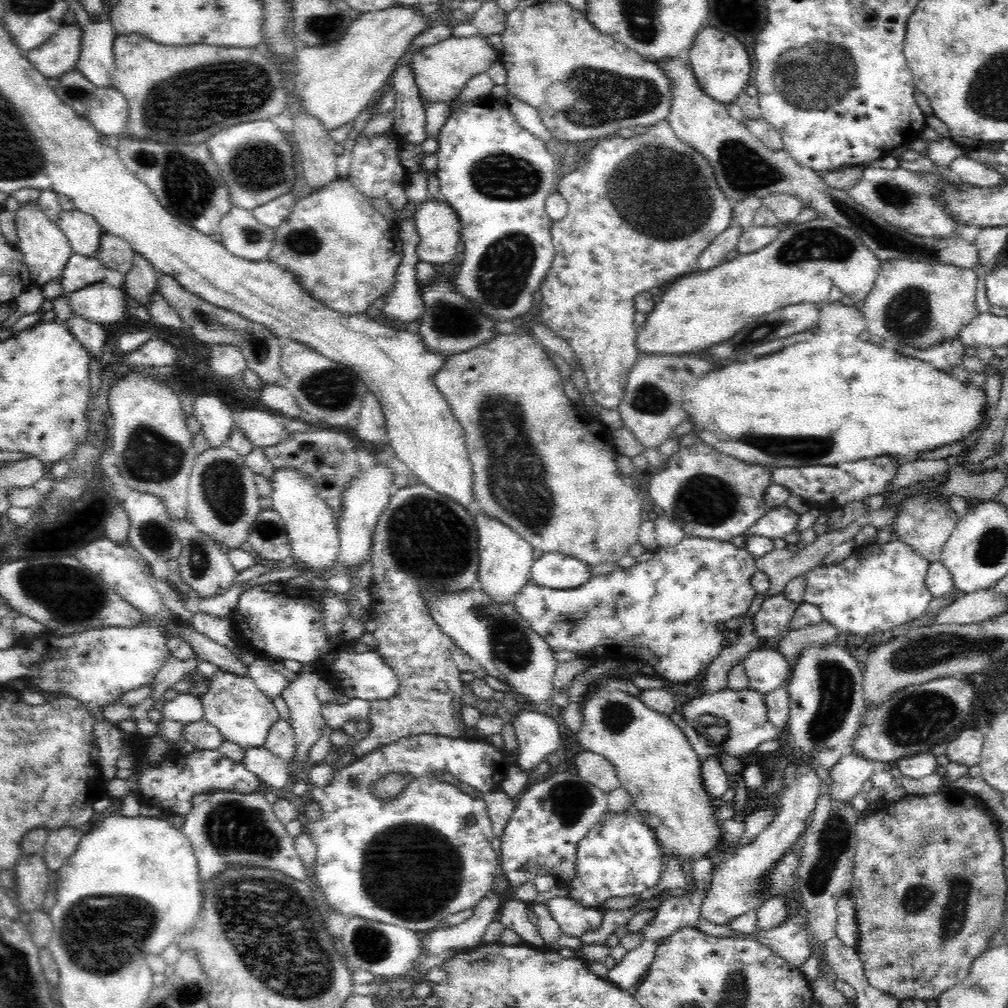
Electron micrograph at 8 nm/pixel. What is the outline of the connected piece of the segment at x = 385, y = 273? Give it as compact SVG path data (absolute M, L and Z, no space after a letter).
M347 178L333 180L321 189L296 200L288 218L275 229L275 233L269 260L283 270L289 270L297 278L301 288L305 288L312 298L334 312L344 316L364 314L376 300L391 296L396 282L396 270L404 258L400 225L376 211L370 197L364 196Z

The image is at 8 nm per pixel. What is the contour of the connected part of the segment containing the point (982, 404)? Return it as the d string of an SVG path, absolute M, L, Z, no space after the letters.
M820 333L818 338L810 342L800 342L792 344L788 348L782 348L780 352L774 352L770 356L762 356L752 362L734 362L726 368L716 368L708 374L698 376L696 380L684 386L684 409L688 411L687 420L694 425L692 432L698 435L698 443L716 449L722 454L733 456L748 464L761 464L770 468L786 467L813 467L828 464L838 464L838 462L852 462L865 458L880 456L880 454L908 454L908 452L922 452L922 450L934 450L942 444L950 444L962 438L968 438L978 424L982 422L984 416L988 416L988 403L986 403L986 392L972 388L970 382L960 382L958 378L952 378L946 372L940 372L932 368L928 362L912 360L906 356L900 356L894 350L882 348L876 340L867 336L859 337L846 333Z

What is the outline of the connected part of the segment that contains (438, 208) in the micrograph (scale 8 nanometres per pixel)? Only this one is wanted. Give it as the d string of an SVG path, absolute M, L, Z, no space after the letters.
M429 197L414 214L419 242L416 252L420 261L444 265L456 256L460 242L461 220L453 208Z

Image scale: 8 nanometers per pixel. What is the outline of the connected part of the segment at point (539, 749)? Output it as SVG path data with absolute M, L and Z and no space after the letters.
M524 709L512 721L518 741L514 764L530 774L538 764L548 760L562 744L561 722L549 715Z

